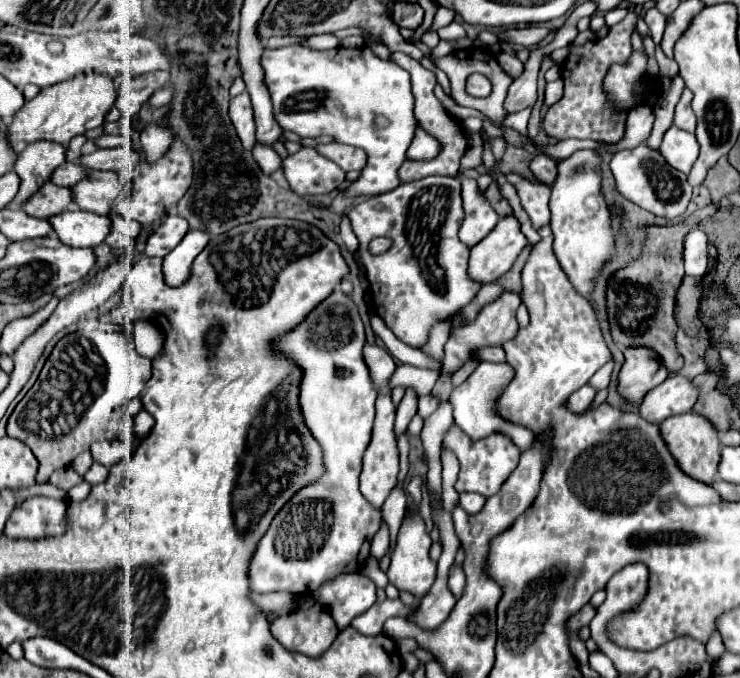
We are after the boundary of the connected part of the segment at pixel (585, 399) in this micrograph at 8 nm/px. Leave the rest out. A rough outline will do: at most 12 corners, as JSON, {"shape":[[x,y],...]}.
{"shape":[[583,386],[567,400],[569,410],[591,406],[595,388]]}

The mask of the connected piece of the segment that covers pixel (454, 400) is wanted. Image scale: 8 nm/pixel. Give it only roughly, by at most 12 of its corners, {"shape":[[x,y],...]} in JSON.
{"shape":[[479,362],[451,392],[455,424],[471,440],[505,434],[525,452],[535,434],[493,412],[509,364]]}

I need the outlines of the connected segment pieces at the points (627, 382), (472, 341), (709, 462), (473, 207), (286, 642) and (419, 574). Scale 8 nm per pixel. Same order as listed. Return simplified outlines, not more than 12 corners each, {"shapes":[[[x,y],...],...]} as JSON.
{"shapes":[[[625,348],[619,394],[641,404],[667,378],[651,348]],[[505,292],[445,344],[443,370],[455,372],[477,348],[501,346],[519,326],[519,294]],[[687,414],[661,422],[661,434],[685,474],[715,482],[717,428]],[[465,178],[465,220],[459,240],[473,248],[499,222],[477,188]],[[323,606],[271,622],[287,648],[321,656],[337,638]],[[407,514],[391,552],[389,582],[423,598],[435,582],[431,538]]]}

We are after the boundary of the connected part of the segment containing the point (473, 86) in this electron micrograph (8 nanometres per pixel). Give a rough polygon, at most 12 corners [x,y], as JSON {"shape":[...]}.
{"shape":[[471,74],[467,92],[485,98],[491,92],[491,82],[483,74]]}

